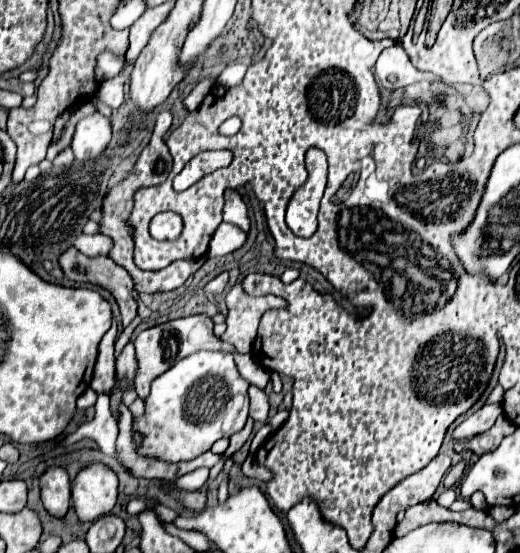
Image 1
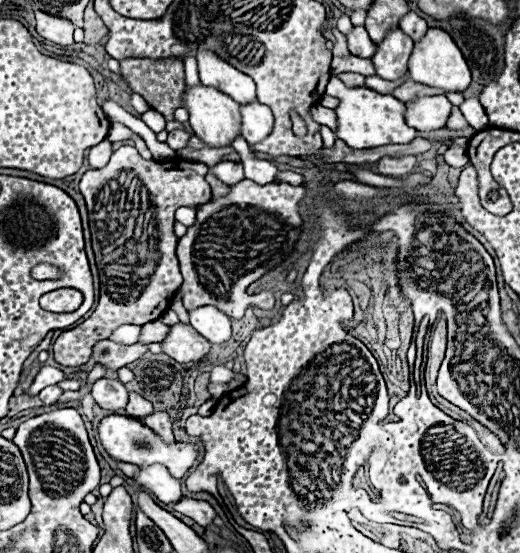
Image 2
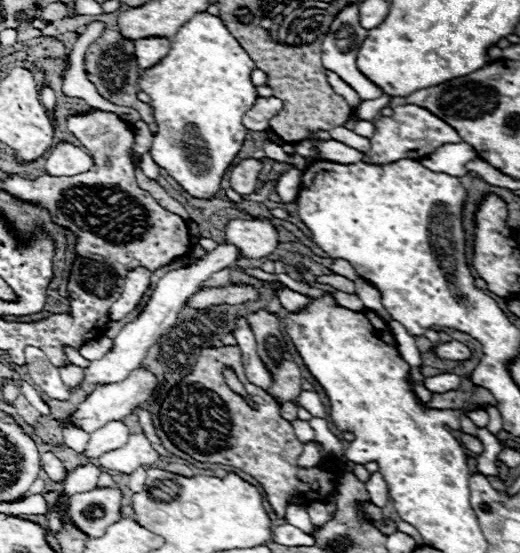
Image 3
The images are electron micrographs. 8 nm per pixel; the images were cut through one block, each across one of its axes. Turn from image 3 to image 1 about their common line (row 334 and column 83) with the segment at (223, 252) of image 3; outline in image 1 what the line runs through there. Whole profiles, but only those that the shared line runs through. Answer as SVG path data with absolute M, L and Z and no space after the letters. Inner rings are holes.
M94 112L82 118L76 124L76 132L72 138L72 150L76 162L88 162L98 158L110 142L110 120L100 112Z

